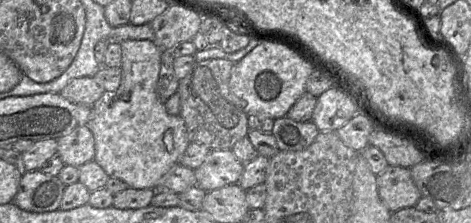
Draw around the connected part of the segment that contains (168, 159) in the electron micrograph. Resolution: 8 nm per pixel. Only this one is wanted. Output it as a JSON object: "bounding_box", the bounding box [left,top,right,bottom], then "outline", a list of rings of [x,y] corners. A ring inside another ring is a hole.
{"bounding_box":[87,40,190,189],"outline":[[[126,40],[120,43],[122,50],[122,80],[114,92],[107,92],[92,105],[92,114],[87,124],[95,141],[95,157],[109,177],[118,178],[130,188],[160,189],[160,181],[176,164],[190,143],[187,128],[180,115],[166,111],[164,101],[157,92],[162,49],[151,40]]]}

